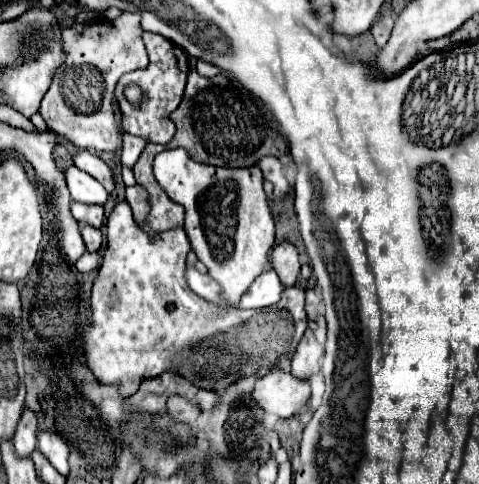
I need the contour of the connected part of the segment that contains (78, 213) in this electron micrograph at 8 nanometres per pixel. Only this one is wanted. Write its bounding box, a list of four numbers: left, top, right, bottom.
[70,203,104,227]

